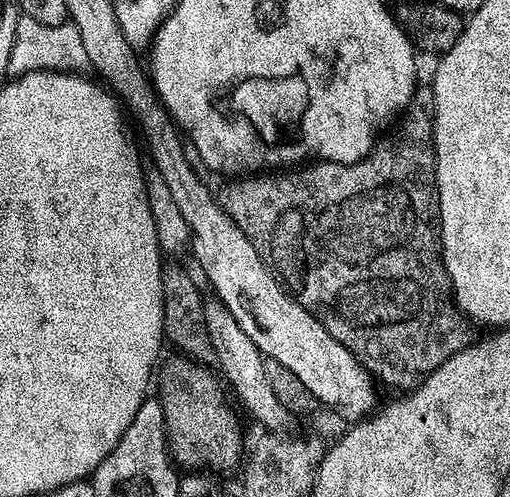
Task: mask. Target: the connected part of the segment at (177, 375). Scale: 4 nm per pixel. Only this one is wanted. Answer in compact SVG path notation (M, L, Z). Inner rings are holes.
M186 356L175 357L179 358L173 359L164 368L163 379L160 380L157 391L159 403L163 405L165 412L170 457L178 465L180 462L187 466L183 468L206 468L216 472L215 470L231 470L235 465L238 467L244 457L245 446L243 450L239 418L227 403L228 391L224 383L218 377L215 379L198 361Z

